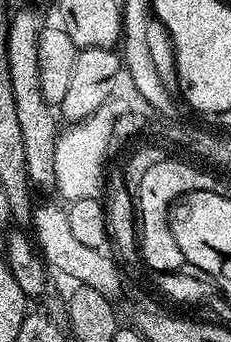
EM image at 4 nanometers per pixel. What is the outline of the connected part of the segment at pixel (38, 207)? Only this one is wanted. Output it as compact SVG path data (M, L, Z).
M36 203L34 205L31 224L33 229L35 228L33 240L38 247L40 256L43 257L52 273L60 272L61 275L76 280L74 282L76 285L92 288L109 298L115 298L124 284L118 263L111 256L107 257L106 251L93 246L84 246L81 242L77 242L73 230L69 226L67 209L62 203L59 204Z

